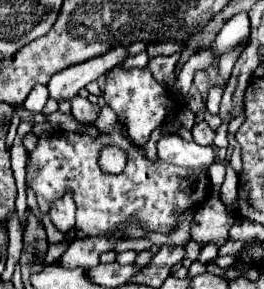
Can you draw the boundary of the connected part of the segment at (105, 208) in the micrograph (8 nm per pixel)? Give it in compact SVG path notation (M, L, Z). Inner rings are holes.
M117 119L117 127L113 132L99 134L91 138L87 134L71 134L63 130L55 130L53 138L57 140L59 150L59 164L39 164L49 154L49 144L41 142L31 152L27 184L35 190L39 210L47 212L51 200L59 198L67 188L75 192L77 202L77 230L85 234L99 236L111 234L129 218L141 218L145 226L153 232L169 232L175 226L175 214L187 208L197 208L205 200L209 188L209 174L203 170L187 172L187 168L179 168L167 162L149 162L145 152L137 148L133 142L121 136L123 122ZM103 146L121 146L127 152L127 166L121 174L107 174L99 168L99 152Z

